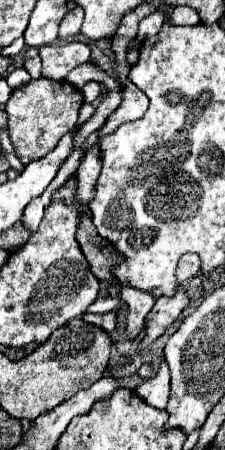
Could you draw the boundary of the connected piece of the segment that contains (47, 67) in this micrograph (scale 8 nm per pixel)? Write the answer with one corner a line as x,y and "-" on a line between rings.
71,42
63,46
41,46
39,56
43,60
43,76
51,80
65,80
65,76
83,62
89,62
91,50
83,42

